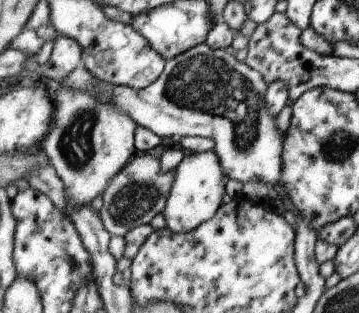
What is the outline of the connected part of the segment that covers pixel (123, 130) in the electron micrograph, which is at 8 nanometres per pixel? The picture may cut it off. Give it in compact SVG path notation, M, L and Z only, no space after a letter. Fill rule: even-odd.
M63 84L55 100L53 129L43 140L43 152L72 198L68 205L76 211L104 194L111 180L131 162L136 154L134 132L139 124L116 109L113 101L102 103L89 93L79 93Z

